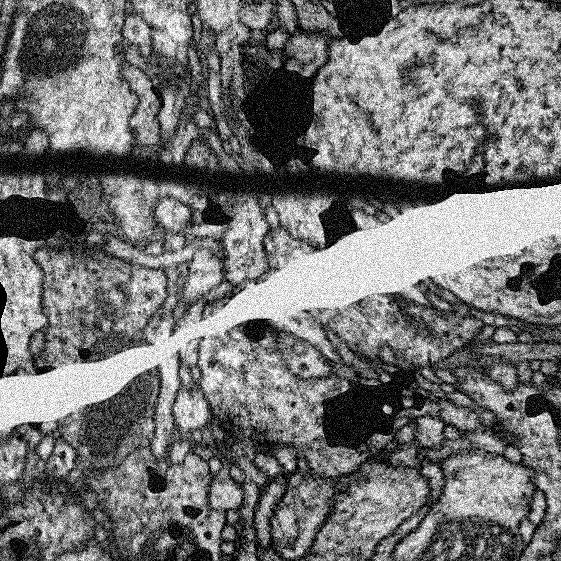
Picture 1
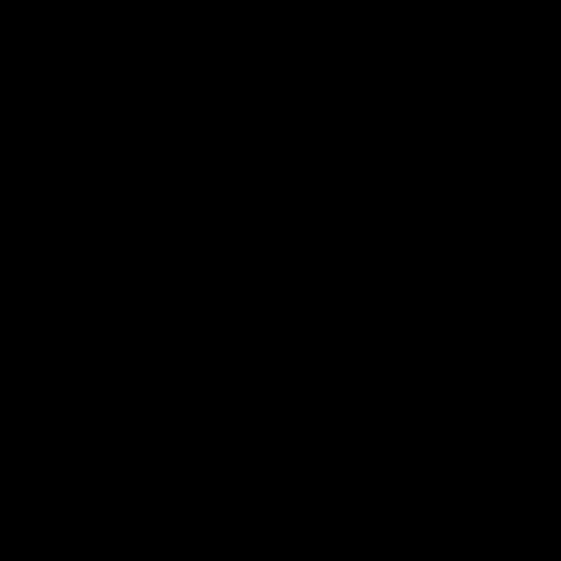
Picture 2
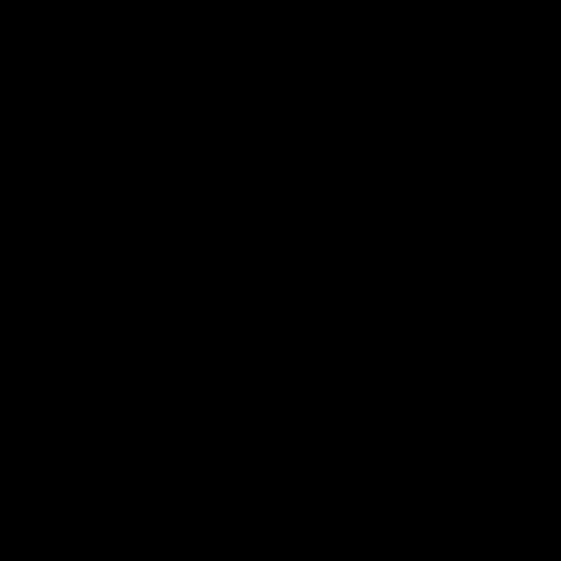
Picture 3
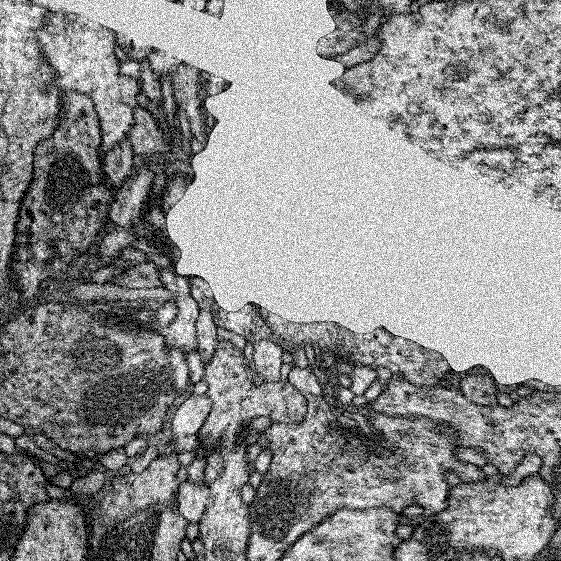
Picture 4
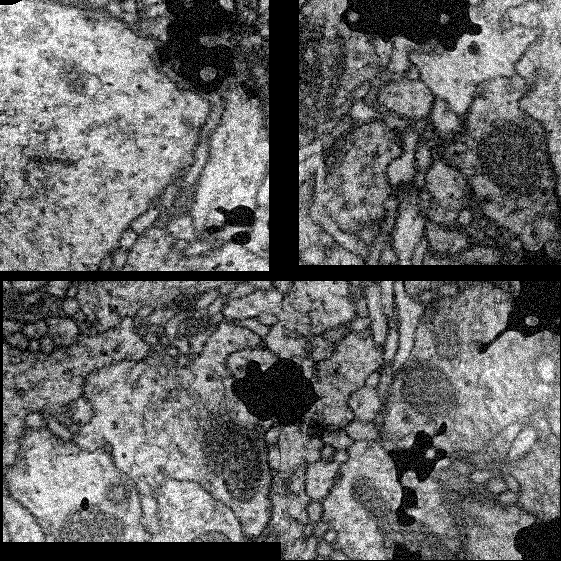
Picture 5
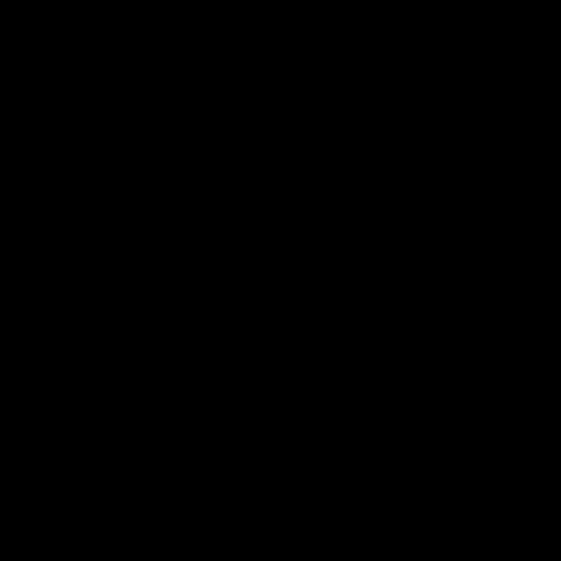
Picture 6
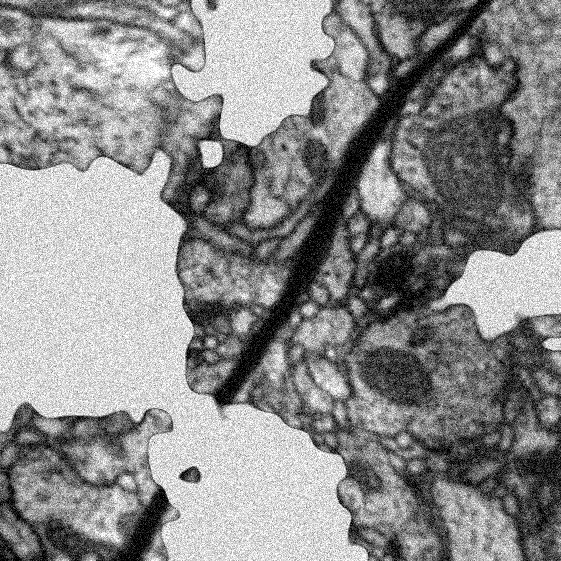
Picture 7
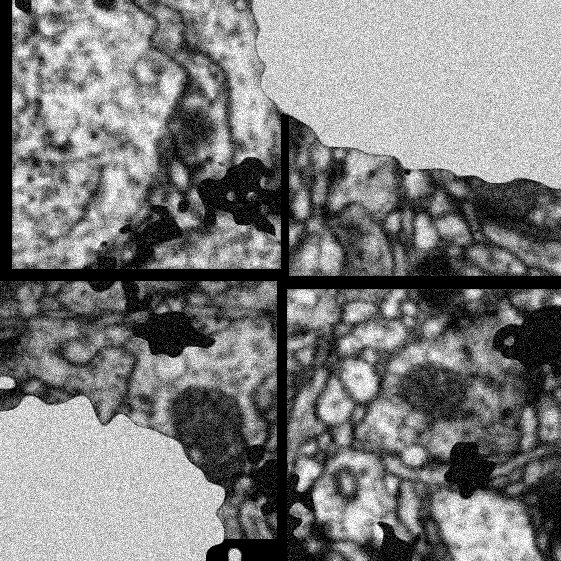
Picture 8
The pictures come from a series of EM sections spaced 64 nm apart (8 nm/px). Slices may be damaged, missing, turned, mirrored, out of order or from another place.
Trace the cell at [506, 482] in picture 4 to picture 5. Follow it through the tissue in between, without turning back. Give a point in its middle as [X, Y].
[34, 421]

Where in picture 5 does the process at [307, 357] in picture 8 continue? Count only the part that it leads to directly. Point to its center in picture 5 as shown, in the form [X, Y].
[320, 348]

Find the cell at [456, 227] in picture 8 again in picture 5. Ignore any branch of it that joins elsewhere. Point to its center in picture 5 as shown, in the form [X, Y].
[449, 186]

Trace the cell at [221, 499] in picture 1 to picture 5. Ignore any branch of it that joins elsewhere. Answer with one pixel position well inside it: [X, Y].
[319, 477]

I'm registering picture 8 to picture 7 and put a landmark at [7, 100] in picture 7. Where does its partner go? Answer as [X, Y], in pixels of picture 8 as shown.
[23, 67]

